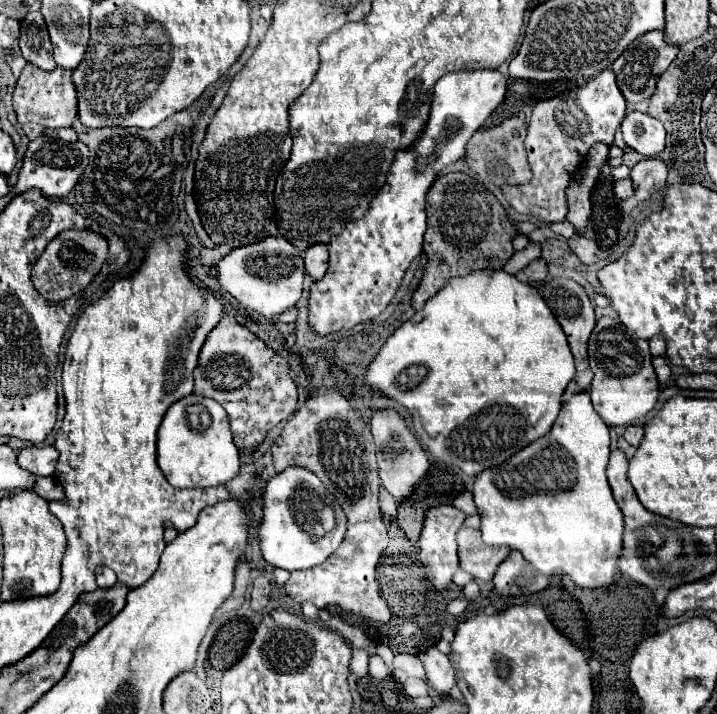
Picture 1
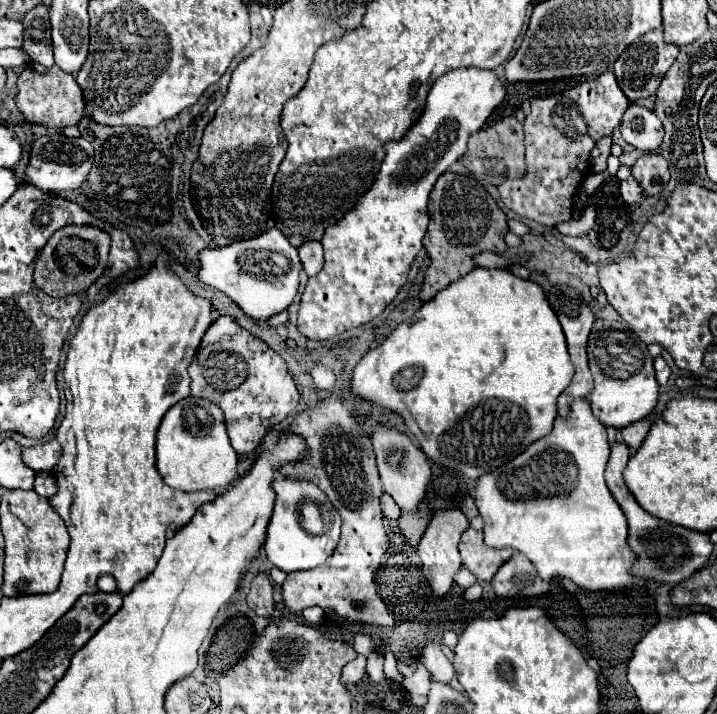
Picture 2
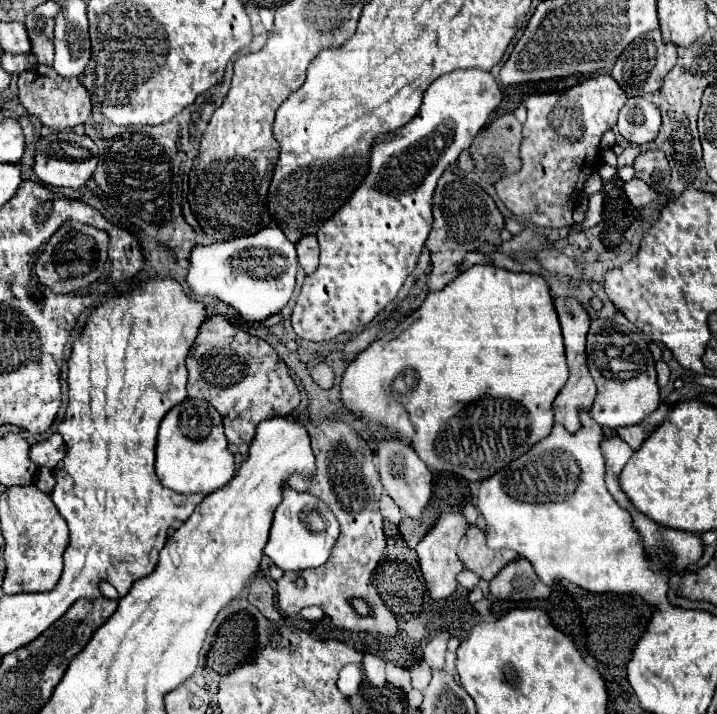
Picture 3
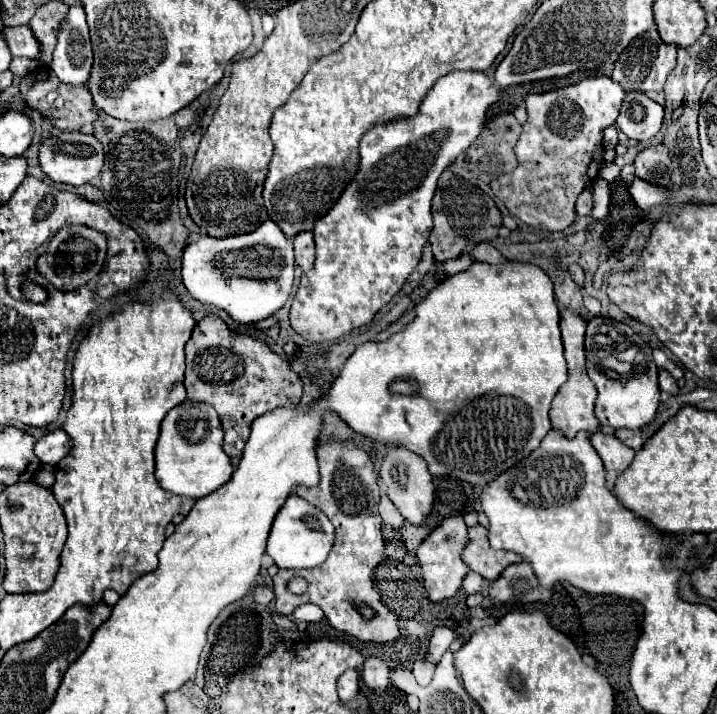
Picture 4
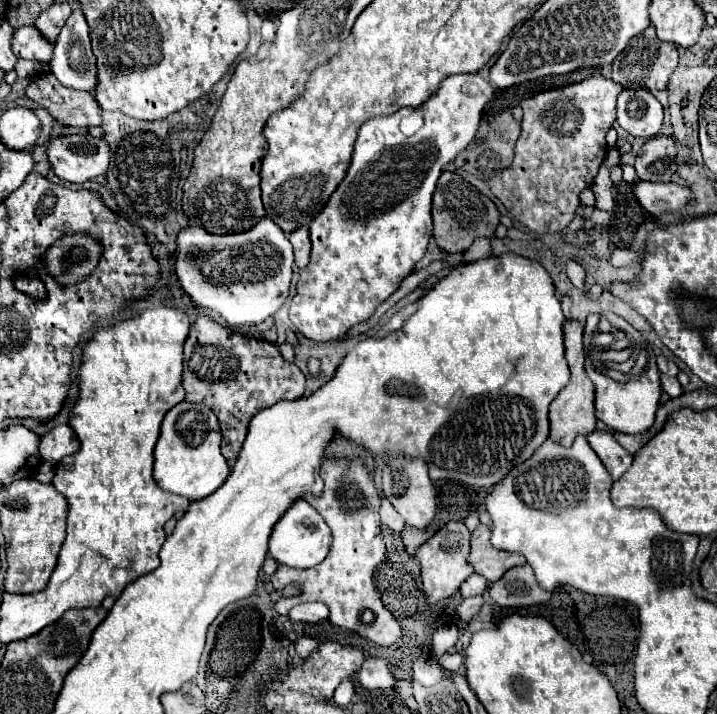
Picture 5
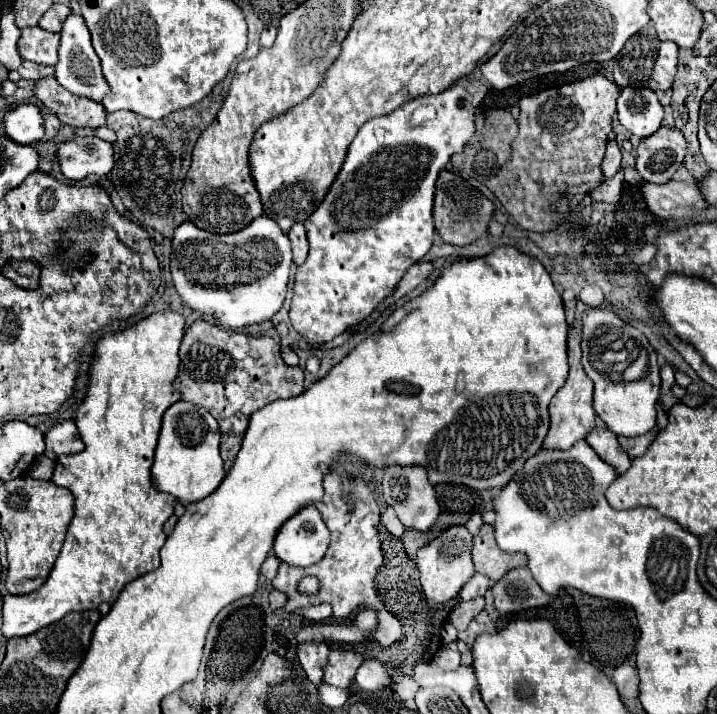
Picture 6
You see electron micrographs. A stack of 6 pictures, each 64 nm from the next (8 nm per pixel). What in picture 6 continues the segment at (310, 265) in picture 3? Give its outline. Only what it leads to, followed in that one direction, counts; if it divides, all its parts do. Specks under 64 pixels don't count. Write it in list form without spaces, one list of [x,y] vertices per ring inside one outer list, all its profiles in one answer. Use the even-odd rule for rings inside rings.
[[[294,224],[292,230],[288,232],[290,242],[292,242],[292,252],[294,252],[294,264],[300,266],[306,256],[308,256],[308,240],[306,240],[306,230],[304,224]]]

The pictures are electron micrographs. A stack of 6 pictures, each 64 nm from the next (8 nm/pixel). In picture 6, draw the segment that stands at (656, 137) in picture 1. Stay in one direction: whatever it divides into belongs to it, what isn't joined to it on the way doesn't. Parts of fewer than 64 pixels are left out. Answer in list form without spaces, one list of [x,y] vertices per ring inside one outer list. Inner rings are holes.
[[[628,86],[618,96],[618,120],[620,124],[638,138],[654,134],[662,124],[662,104],[656,92],[650,88]]]

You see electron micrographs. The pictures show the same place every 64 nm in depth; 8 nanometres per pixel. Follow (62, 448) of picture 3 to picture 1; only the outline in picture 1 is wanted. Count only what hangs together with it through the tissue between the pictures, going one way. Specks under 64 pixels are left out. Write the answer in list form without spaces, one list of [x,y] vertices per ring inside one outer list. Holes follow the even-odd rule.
[[[30,446],[20,450],[18,464],[36,476],[54,476],[58,452],[54,446]]]

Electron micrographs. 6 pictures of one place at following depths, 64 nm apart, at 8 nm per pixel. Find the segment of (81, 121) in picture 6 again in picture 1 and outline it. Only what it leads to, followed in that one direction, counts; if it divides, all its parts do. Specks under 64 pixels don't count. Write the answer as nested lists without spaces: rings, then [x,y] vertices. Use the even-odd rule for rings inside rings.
[[[26,64],[14,90],[14,110],[20,124],[36,122],[44,128],[62,128],[72,126],[78,118],[78,96],[76,86],[72,82],[72,72],[64,68],[54,68],[50,72],[36,68],[34,64]]]

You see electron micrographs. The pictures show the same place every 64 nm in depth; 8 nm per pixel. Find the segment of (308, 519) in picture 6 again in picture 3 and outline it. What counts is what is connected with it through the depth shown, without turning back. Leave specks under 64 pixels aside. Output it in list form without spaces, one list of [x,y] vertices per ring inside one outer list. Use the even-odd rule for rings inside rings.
[[[286,486],[284,500],[280,502],[280,506],[274,512],[274,522],[270,528],[270,538],[264,548],[264,554],[270,556],[272,562],[282,570],[298,572],[304,568],[318,568],[328,560],[338,534],[340,534],[338,522],[330,514],[326,504],[322,504],[318,498],[314,498],[310,494],[306,494],[306,502],[304,502],[304,492],[300,494]],[[304,508],[306,508],[306,512],[320,512],[320,520],[324,520],[324,532],[312,532],[312,528],[308,528],[308,524],[304,524]],[[304,540],[306,540],[306,544],[304,544]]]

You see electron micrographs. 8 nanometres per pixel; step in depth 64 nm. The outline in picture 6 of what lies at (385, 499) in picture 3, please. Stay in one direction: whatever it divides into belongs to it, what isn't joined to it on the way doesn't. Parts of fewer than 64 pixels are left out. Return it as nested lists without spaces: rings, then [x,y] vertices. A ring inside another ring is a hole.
[[[386,508],[386,512],[382,514],[382,524],[384,524],[384,528],[392,534],[392,536],[396,536],[396,538],[402,538],[402,534],[404,534],[404,526],[402,526],[402,522],[398,520],[398,516],[394,514],[394,510],[392,508]]]

